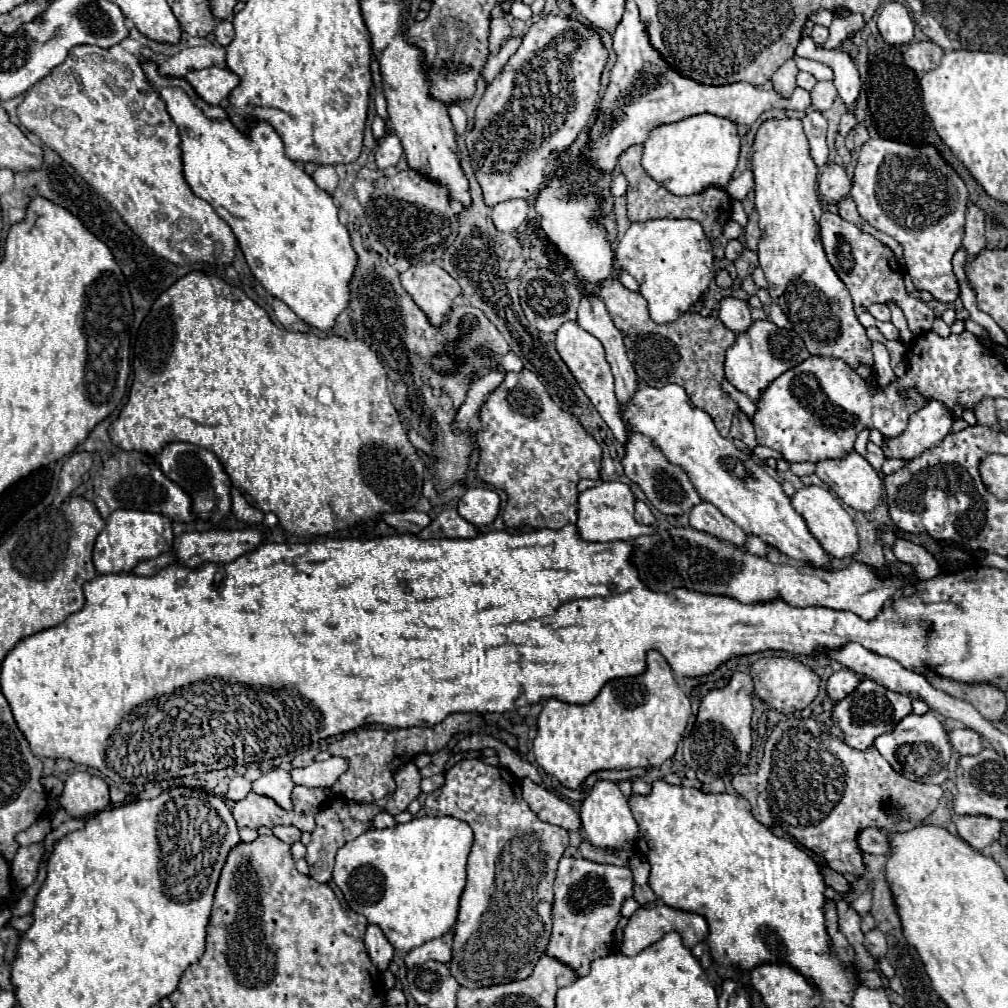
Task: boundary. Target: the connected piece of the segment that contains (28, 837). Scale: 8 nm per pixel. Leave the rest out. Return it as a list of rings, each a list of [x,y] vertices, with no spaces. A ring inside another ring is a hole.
[[[39,819],[35,825],[31,825],[27,831],[21,831],[15,839],[19,845],[33,845],[33,843],[41,843],[43,837],[51,831],[51,823],[49,819]]]

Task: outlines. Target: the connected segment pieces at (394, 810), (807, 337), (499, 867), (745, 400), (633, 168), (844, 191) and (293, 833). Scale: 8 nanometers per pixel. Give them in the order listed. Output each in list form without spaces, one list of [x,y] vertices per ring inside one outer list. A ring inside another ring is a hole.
[[[413,763],[403,765],[397,773],[395,773],[395,783],[397,789],[395,793],[389,797],[385,811],[391,815],[397,815],[401,811],[407,811],[407,805],[417,799],[417,795],[421,793],[419,785],[421,785],[421,775],[417,771],[417,767]]]
[[[789,117],[767,119],[761,123],[753,141],[751,171],[755,179],[755,209],[759,213],[759,227],[761,227],[761,241],[759,241],[759,251],[757,251],[759,267],[763,269],[767,277],[769,295],[789,317],[789,321],[793,323],[793,329],[805,341],[811,355],[839,357],[851,369],[855,369],[859,363],[873,365],[871,341],[865,333],[865,327],[857,321],[849,291],[843,285],[843,281],[837,277],[833,267],[829,265],[823,251],[823,243],[819,239],[817,217],[823,215],[823,209],[817,195],[817,165],[809,153],[809,141],[805,137],[803,125],[799,119],[789,119]]]
[[[463,759],[445,771],[443,787],[427,793],[427,813],[449,815],[469,823],[475,841],[467,861],[467,883],[459,901],[459,915],[455,923],[451,975],[459,985],[475,989],[499,983],[527,979],[545,955],[551,939],[551,909],[553,909],[553,881],[557,863],[569,847],[567,831],[541,821],[521,797],[521,781],[505,767],[493,767],[481,759]]]
[[[723,381],[723,389],[725,389],[725,393],[729,393],[735,401],[737,401],[737,405],[739,405],[739,409],[747,415],[747,417],[753,417],[755,415],[755,411],[757,411],[757,405],[749,399],[749,397],[745,397],[743,393],[739,393],[733,385],[729,385],[727,381]]]
[[[631,145],[627,151],[619,155],[619,169],[627,177],[629,187],[627,187],[627,213],[631,221],[649,221],[649,219],[693,219],[697,221],[709,239],[715,239],[723,233],[725,223],[731,219],[731,197],[725,189],[719,187],[709,187],[697,195],[691,197],[677,197],[669,193],[663,185],[653,181],[647,171],[641,167],[641,155],[643,155],[643,145]]]
[[[821,173],[819,193],[825,201],[837,203],[851,193],[851,179],[845,173]]]
[[[283,825],[275,827],[275,829],[273,829],[273,835],[279,837],[279,839],[281,839],[283,843],[287,843],[287,845],[293,845],[295,841],[301,839],[301,831],[299,831],[299,829],[293,829],[291,825],[289,825],[289,827],[283,827]]]

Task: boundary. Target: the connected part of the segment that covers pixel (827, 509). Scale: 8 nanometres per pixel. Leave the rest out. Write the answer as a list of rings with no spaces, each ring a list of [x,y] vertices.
[[[809,485],[809,487],[803,487],[801,491],[797,491],[791,497],[791,503],[793,503],[795,511],[801,513],[801,517],[805,519],[805,523],[809,527],[809,531],[815,535],[815,539],[821,543],[821,547],[829,555],[833,555],[837,559],[845,559],[845,557],[853,557],[859,551],[857,527],[855,527],[851,515],[841,507],[839,499],[833,493],[829,493],[827,489]]]

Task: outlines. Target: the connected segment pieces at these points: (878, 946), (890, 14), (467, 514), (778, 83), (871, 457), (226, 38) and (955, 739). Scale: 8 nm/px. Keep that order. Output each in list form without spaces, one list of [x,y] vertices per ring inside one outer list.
[[[871,929],[869,933],[865,933],[865,947],[869,951],[869,955],[879,961],[881,957],[885,957],[887,953],[887,941],[885,935],[879,929]]]
[[[891,1],[881,9],[877,27],[889,45],[905,45],[913,39],[913,21],[909,11],[897,1]]]
[[[475,487],[475,489],[467,489],[467,493],[461,497],[457,505],[457,511],[465,521],[481,529],[493,523],[493,519],[499,513],[499,505],[501,505],[501,499],[493,489]]]
[[[793,59],[785,61],[779,67],[779,71],[773,75],[773,79],[771,79],[773,81],[773,89],[777,93],[781,93],[783,97],[789,97],[793,93],[793,89],[795,89],[795,77],[797,77],[797,73],[799,73],[799,69],[797,69],[795,61]]]
[[[867,443],[867,455],[865,455],[865,459],[873,465],[875,471],[881,471],[881,465],[883,465],[883,461],[885,461],[883,449],[877,447],[877,445],[873,445],[873,443]]]
[[[221,21],[217,27],[215,27],[215,39],[219,45],[227,47],[231,41],[233,41],[233,25],[229,21]]]
[[[953,729],[949,741],[959,755],[979,755],[983,751],[983,741],[973,729]]]

